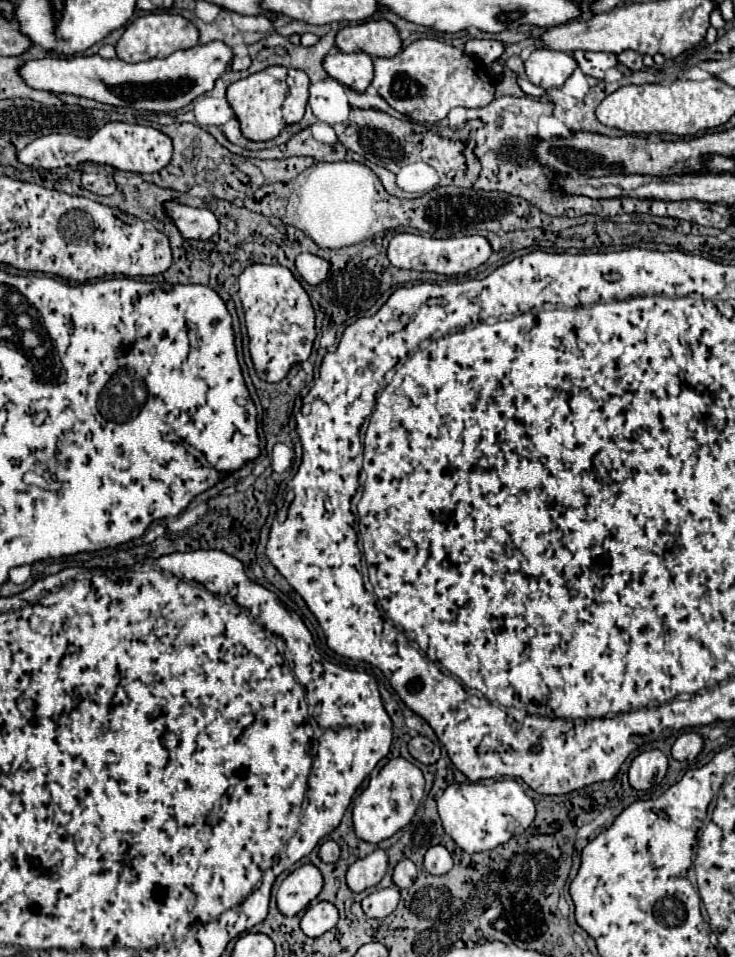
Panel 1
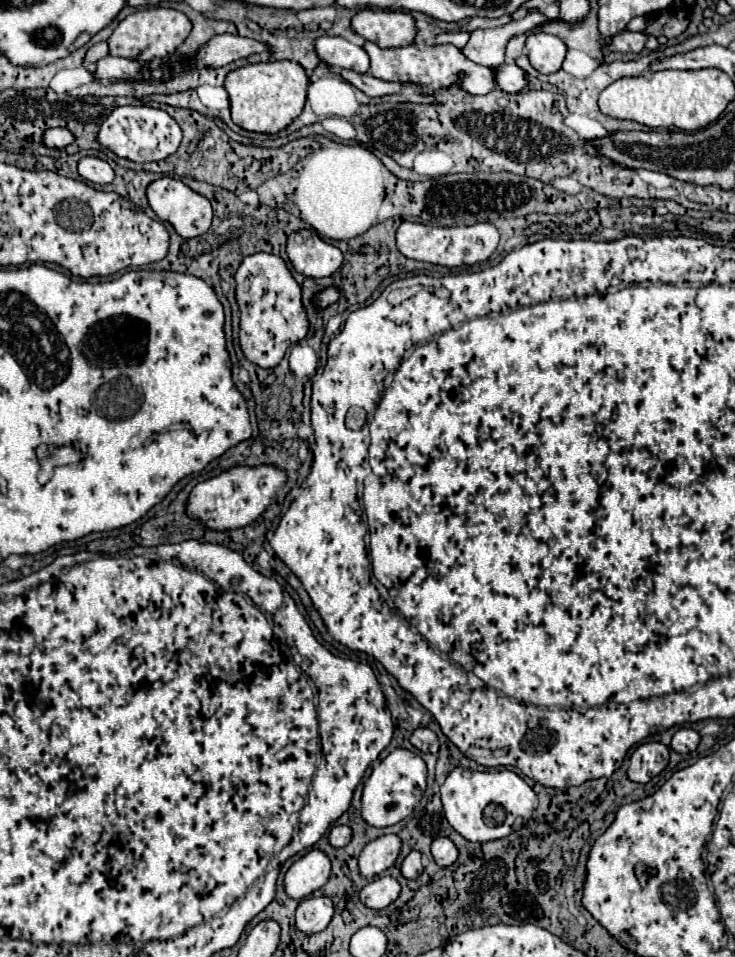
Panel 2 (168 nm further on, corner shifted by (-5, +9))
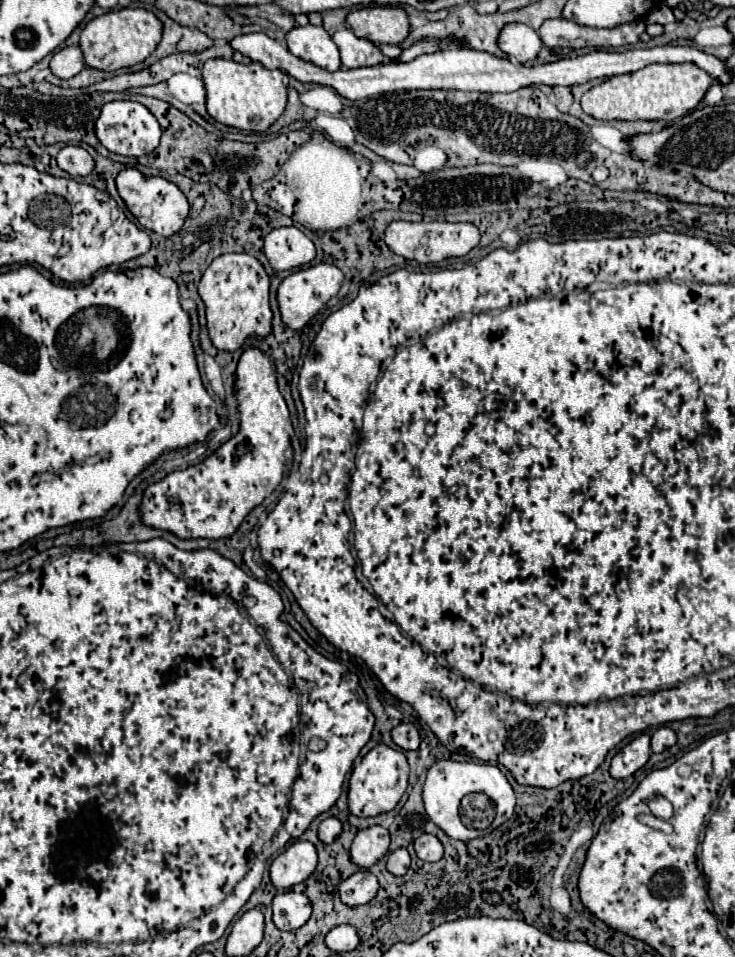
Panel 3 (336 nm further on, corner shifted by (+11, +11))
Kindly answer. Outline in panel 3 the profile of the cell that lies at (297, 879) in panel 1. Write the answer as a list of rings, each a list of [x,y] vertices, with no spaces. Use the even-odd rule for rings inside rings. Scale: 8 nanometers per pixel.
[[[298,840],[288,846],[270,866],[272,884],[278,890],[290,890],[292,886],[304,882],[316,868],[316,848],[312,842]]]

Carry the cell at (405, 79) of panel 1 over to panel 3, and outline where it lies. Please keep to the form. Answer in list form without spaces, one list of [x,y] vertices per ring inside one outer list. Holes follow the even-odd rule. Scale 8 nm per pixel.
[[[350,28],[334,32],[334,44],[340,50],[342,66],[346,68],[362,68],[362,66],[390,62],[390,58],[386,58],[370,40],[358,38]]]

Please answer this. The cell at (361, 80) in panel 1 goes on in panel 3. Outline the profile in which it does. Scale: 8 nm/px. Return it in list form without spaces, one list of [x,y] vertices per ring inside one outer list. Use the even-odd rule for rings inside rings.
[[[294,26],[286,34],[286,44],[288,50],[304,62],[310,62],[330,72],[340,68],[340,52],[322,26]]]

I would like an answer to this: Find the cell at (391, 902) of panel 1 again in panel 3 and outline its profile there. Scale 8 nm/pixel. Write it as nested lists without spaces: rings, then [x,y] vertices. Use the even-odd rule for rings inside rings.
[[[368,870],[352,874],[338,886],[340,900],[348,906],[368,904],[376,896],[376,892],[378,892],[378,878]]]

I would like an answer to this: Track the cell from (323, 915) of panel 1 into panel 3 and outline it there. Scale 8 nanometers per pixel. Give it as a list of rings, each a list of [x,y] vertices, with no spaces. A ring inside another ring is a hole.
[[[294,890],[276,894],[272,900],[272,912],[274,912],[274,924],[280,930],[296,930],[304,926],[312,914],[310,900]]]

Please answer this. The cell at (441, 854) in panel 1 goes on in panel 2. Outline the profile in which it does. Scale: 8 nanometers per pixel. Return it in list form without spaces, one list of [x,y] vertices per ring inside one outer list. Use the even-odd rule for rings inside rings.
[[[436,838],[432,842],[432,856],[434,856],[438,866],[448,868],[448,866],[452,866],[456,862],[458,850],[456,850],[456,846],[454,846],[454,842],[450,838]]]

